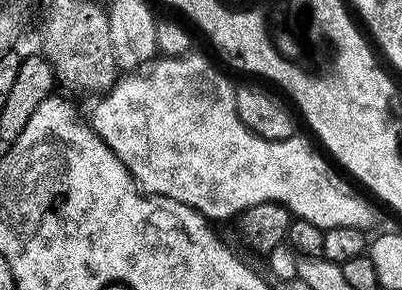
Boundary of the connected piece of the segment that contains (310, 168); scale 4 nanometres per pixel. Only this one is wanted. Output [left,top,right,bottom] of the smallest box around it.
[87,52,373,231]

